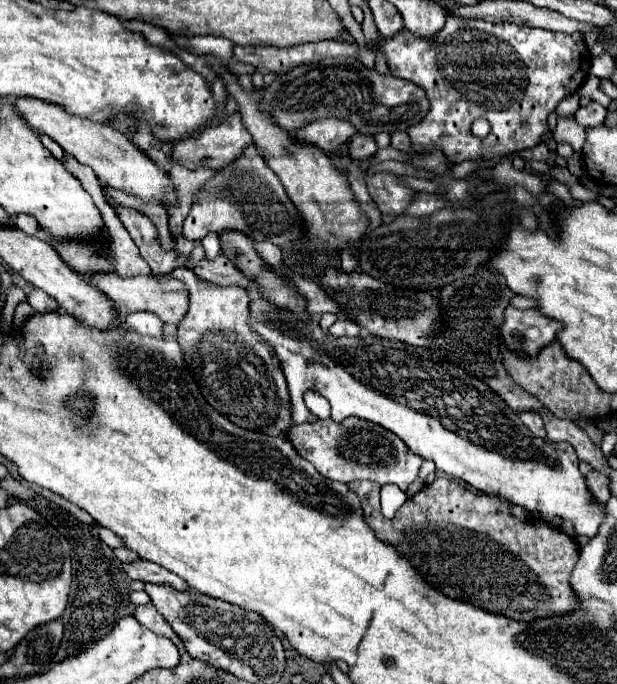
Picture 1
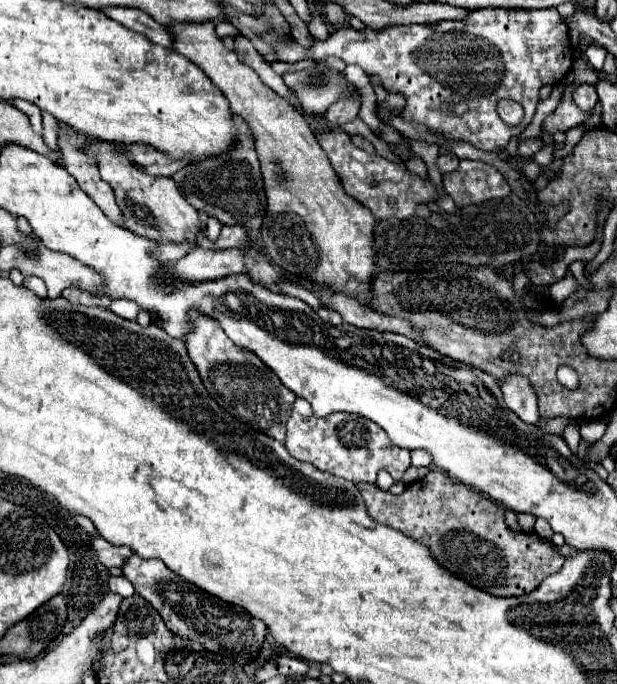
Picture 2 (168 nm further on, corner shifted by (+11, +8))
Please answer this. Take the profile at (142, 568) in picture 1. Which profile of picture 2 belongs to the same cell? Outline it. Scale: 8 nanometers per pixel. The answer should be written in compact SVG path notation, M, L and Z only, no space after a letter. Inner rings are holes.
M89 535L91 539L91 547L95 549L97 553L97 559L107 567L121 567L121 563L133 553L129 547L117 547L117 545L111 545L109 541L105 541L103 537L99 535Z

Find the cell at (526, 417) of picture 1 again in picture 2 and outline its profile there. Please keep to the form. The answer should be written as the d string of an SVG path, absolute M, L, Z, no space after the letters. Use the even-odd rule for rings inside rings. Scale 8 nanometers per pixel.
M509 375L501 381L501 391L507 407L519 415L525 423L537 423L539 421L539 411L537 411L537 395L533 391L533 385L529 379L521 375Z

